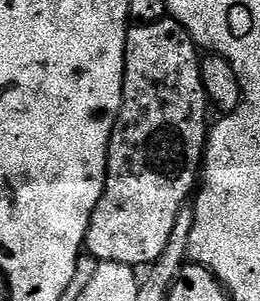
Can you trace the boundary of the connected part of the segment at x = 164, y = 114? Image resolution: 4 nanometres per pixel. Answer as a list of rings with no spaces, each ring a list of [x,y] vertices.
[[[166,18],[159,22],[151,22],[150,24],[134,23],[132,27],[130,27],[127,38],[125,39],[123,102],[121,103],[121,109],[117,115],[117,121],[113,127],[111,142],[109,143],[107,166],[105,167],[105,189],[99,198],[99,202],[95,206],[95,210],[91,214],[91,222],[89,223],[87,234],[85,235],[85,248],[87,249],[88,255],[90,252],[90,254],[94,256],[94,261],[103,263],[125,263],[132,266],[140,266],[139,264],[148,266],[156,262],[159,258],[159,254],[163,254],[163,250],[167,250],[167,242],[171,242],[171,230],[175,230],[175,218],[179,218],[179,214],[190,203],[191,197],[198,187],[199,173],[203,168],[207,133],[211,128],[209,120],[211,105],[209,99],[205,97],[205,91],[203,90],[201,62],[202,57],[199,55],[196,42],[191,38],[191,34],[187,34],[187,30],[183,30],[181,23],[175,19]]]

